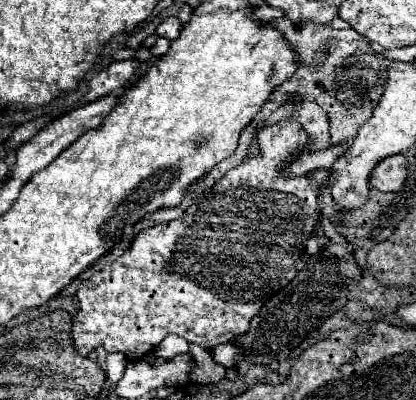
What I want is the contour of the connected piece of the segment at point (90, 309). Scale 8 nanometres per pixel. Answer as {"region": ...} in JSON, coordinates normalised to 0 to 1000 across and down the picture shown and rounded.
{"region":[[[685,298],[666,313],[637,318],[627,328],[618,328],[618,348],[627,363],[627,383],[599,403],[584,403],[579,413],[560,418],[526,458],[517,458],[507,473],[498,473],[493,483],[483,483],[464,513],[421,553],[406,558],[382,558],[368,568],[353,568],[344,578],[329,583],[329,593],[320,598],[315,618],[267,663],[252,663],[243,678],[233,678],[224,693],[195,703],[190,723],[185,723],[185,748],[190,748],[190,773],[185,788],[175,793],[175,813],[171,813],[171,843],[175,843],[175,863],[185,873],[185,883],[195,893],[209,893],[224,873],[233,868],[252,868],[257,883],[296,883],[310,903],[329,903],[344,888],[363,883],[387,853],[392,843],[401,843],[406,833],[421,833],[430,843],[440,843],[450,858],[474,858],[498,878],[512,878],[522,863],[531,858],[560,858],[565,848],[584,843],[599,823],[599,803],[623,783],[623,773],[632,768],[632,758],[642,748],[651,748],[671,723],[680,723],[709,688],[714,688],[714,663],[733,658],[733,608],[748,593],[748,583],[757,578],[757,563],[767,558],[767,528],[762,528],[762,473],[767,463],[786,463],[786,443],[776,453],[757,448],[757,433],[738,433],[728,443],[675,443],[675,428],[690,418],[690,403],[709,403],[714,398],[714,378],[743,353],[738,333],[724,323],[724,313],[714,308],[714,298]]]}

